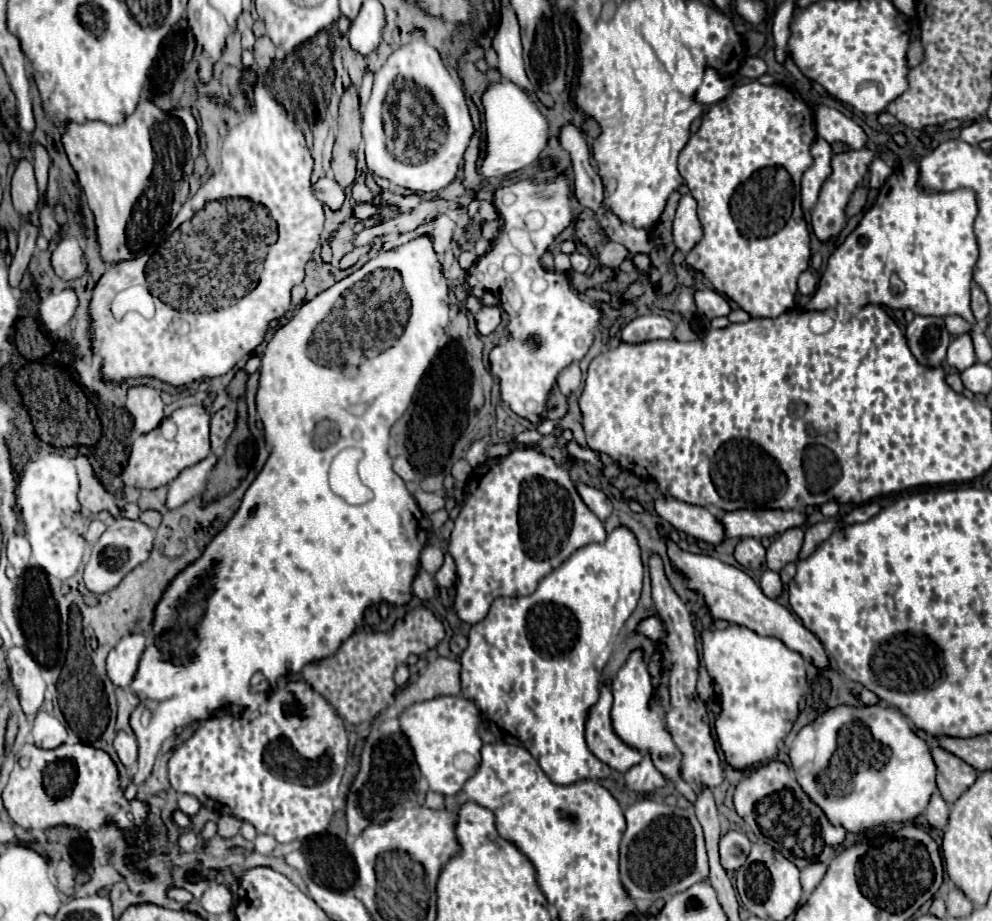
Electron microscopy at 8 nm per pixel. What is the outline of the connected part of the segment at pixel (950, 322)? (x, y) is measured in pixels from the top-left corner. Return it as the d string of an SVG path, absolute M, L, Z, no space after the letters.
M958 315L946 317L946 325L948 325L948 331L952 335L964 335L964 333L970 333L972 331L972 325L966 319L958 317Z

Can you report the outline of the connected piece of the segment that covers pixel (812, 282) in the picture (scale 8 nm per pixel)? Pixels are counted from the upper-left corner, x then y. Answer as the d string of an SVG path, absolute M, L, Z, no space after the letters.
M804 271L804 273L798 277L798 291L800 291L804 297L808 297L808 295L814 293L814 289L816 289L816 277L814 277L810 271Z

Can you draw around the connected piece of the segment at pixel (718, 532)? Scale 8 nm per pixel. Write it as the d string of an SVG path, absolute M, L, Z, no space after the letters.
M658 497L654 499L654 511L678 531L702 539L706 543L720 543L724 539L724 531L720 529L720 521L706 509L698 505L684 503L674 497Z

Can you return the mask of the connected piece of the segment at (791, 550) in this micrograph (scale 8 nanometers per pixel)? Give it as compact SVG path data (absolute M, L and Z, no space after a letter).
M796 527L796 529L788 529L776 541L772 541L766 551L768 569L780 571L786 563L796 563L802 547L802 539L804 539L804 531Z

